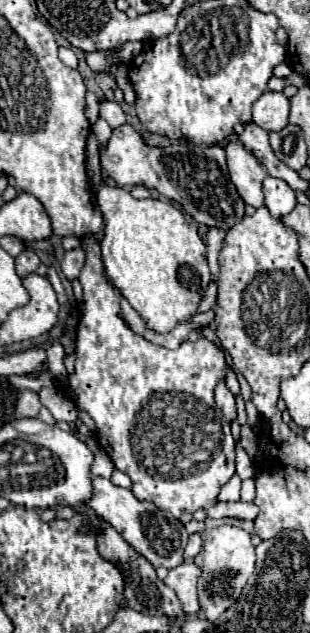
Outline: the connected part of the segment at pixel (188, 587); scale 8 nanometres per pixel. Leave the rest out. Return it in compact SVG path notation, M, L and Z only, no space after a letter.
M182 562L180 566L170 568L170 572L164 580L164 584L176 592L176 596L180 598L182 610L188 616L192 616L200 610L198 590L196 590L198 578L200 578L200 568L194 562Z

